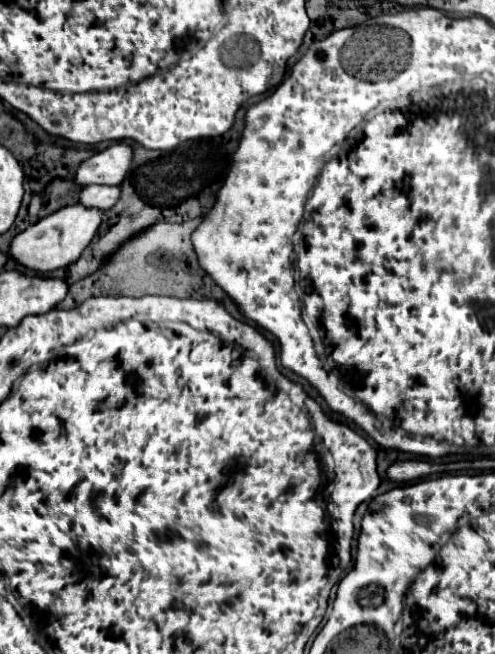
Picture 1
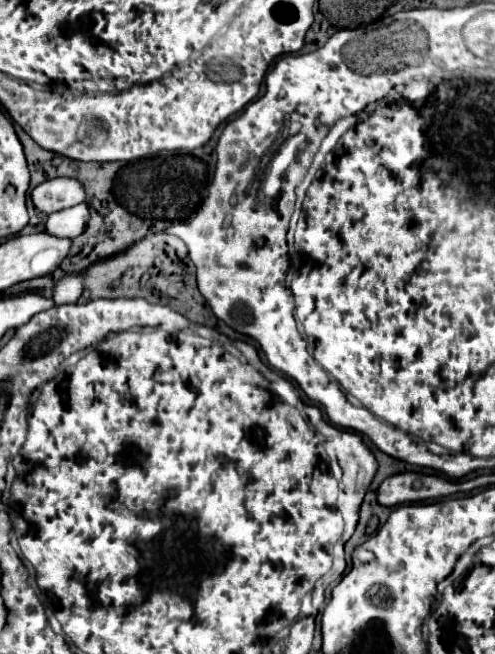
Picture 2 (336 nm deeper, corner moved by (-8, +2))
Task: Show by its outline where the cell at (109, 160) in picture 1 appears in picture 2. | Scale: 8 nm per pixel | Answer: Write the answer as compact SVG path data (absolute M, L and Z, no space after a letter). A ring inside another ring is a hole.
M65 177L49 179L33 189L31 201L39 211L51 215L51 213L57 213L57 211L83 203L85 191L83 191L81 183L75 179L65 179Z

